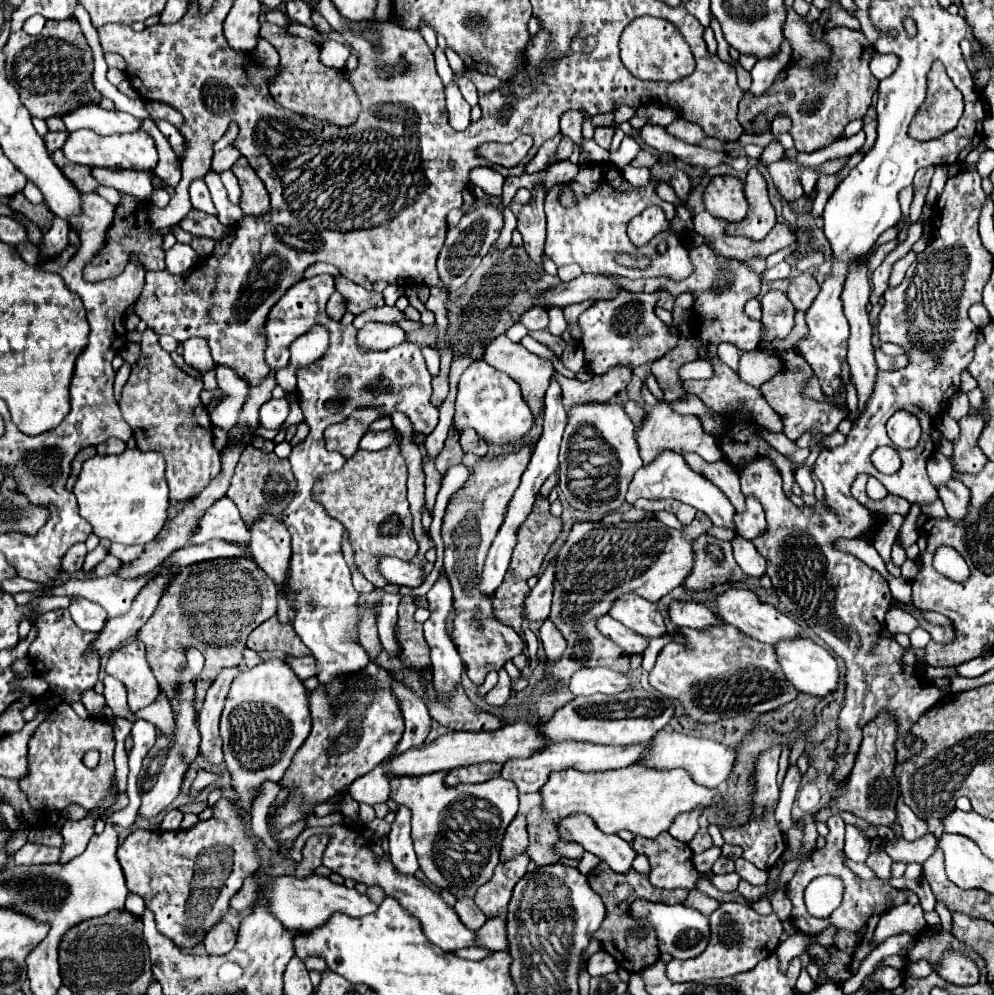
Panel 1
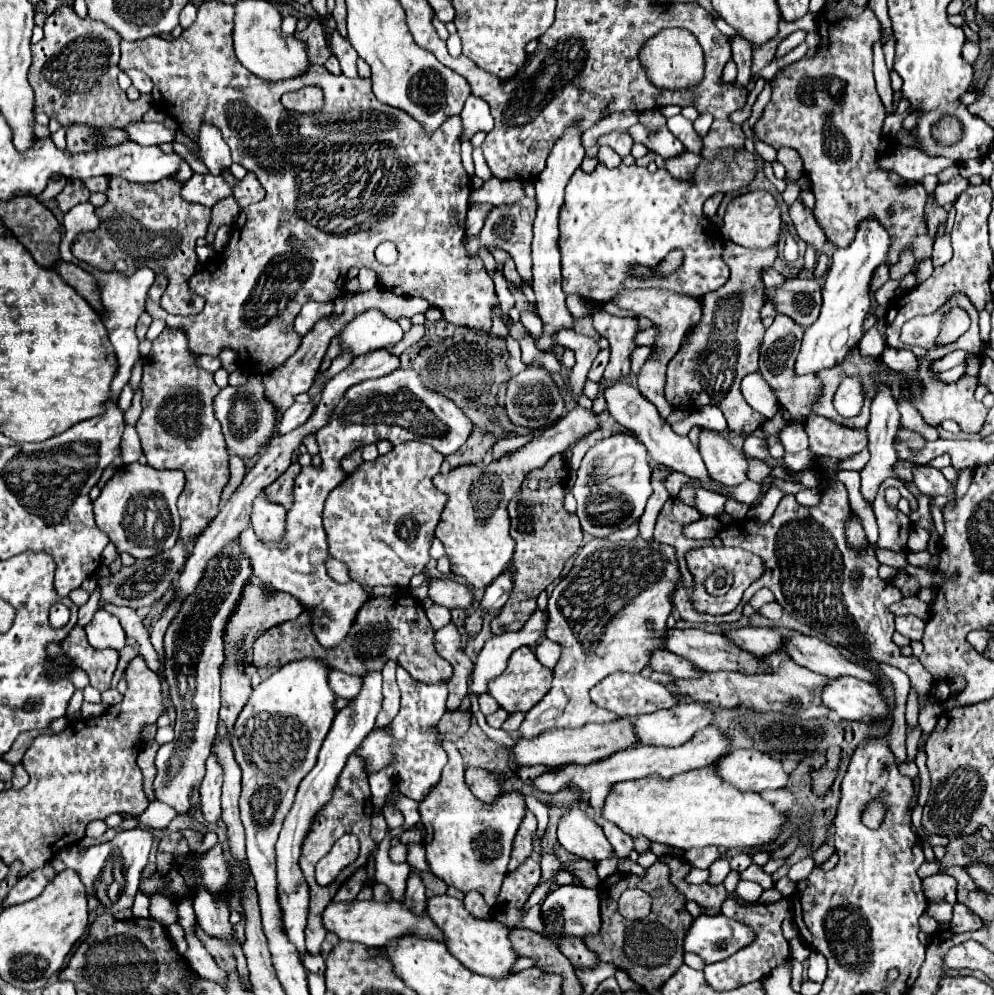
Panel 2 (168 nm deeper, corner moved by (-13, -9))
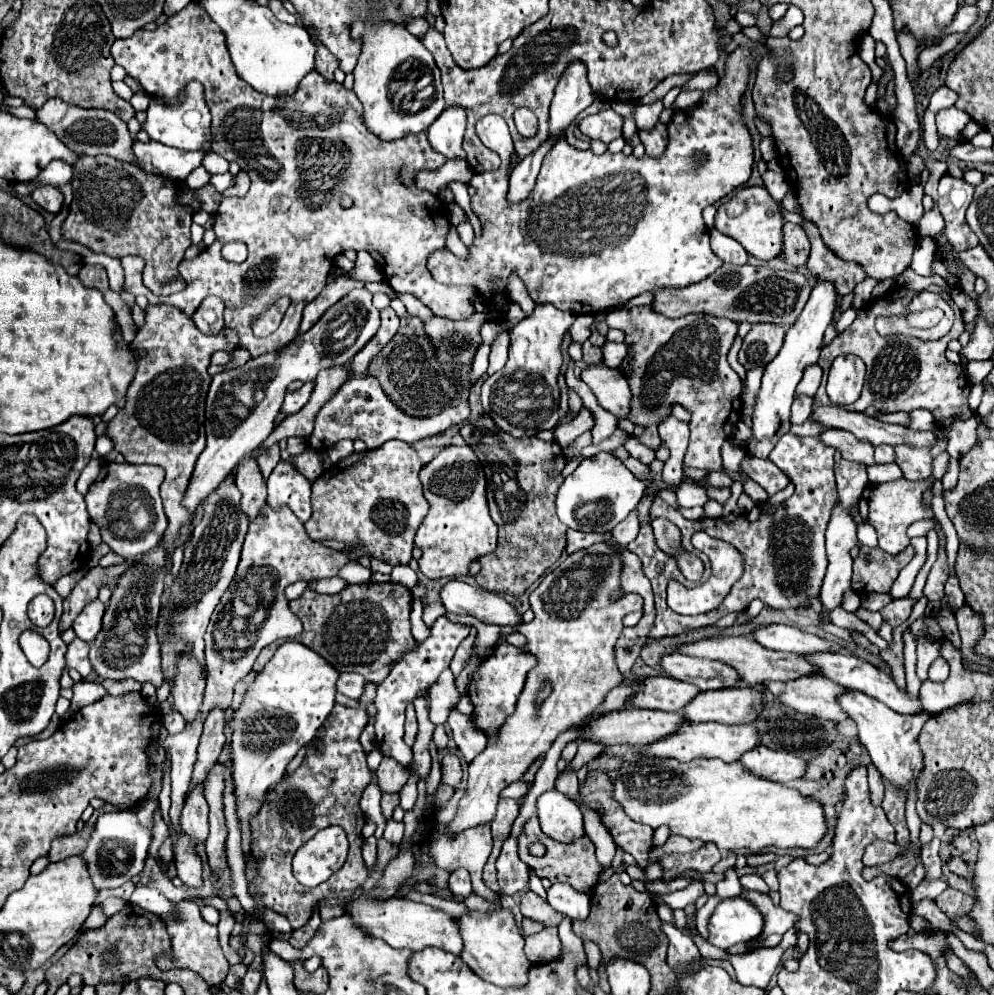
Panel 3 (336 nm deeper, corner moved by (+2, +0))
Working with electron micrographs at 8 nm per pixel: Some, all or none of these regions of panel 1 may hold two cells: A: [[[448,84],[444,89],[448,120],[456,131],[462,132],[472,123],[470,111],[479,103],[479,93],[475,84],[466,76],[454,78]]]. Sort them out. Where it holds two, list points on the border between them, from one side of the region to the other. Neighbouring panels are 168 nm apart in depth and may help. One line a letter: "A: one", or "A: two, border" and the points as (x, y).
A: two, border (454, 80), (462, 98), (471, 107)

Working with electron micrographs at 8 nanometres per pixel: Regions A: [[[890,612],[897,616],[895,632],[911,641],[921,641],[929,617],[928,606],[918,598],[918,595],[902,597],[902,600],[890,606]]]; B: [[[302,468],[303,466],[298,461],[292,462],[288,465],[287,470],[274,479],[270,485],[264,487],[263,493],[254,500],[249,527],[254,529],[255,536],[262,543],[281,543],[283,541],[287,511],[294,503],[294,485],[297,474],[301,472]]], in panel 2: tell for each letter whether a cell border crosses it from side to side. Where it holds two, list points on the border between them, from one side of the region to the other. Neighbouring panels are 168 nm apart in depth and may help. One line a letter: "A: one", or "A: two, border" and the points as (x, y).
A: two, border (897, 616), (902, 614), (916, 615), (925, 623)
B: two, border (262, 493), (275, 502), (287, 510)

